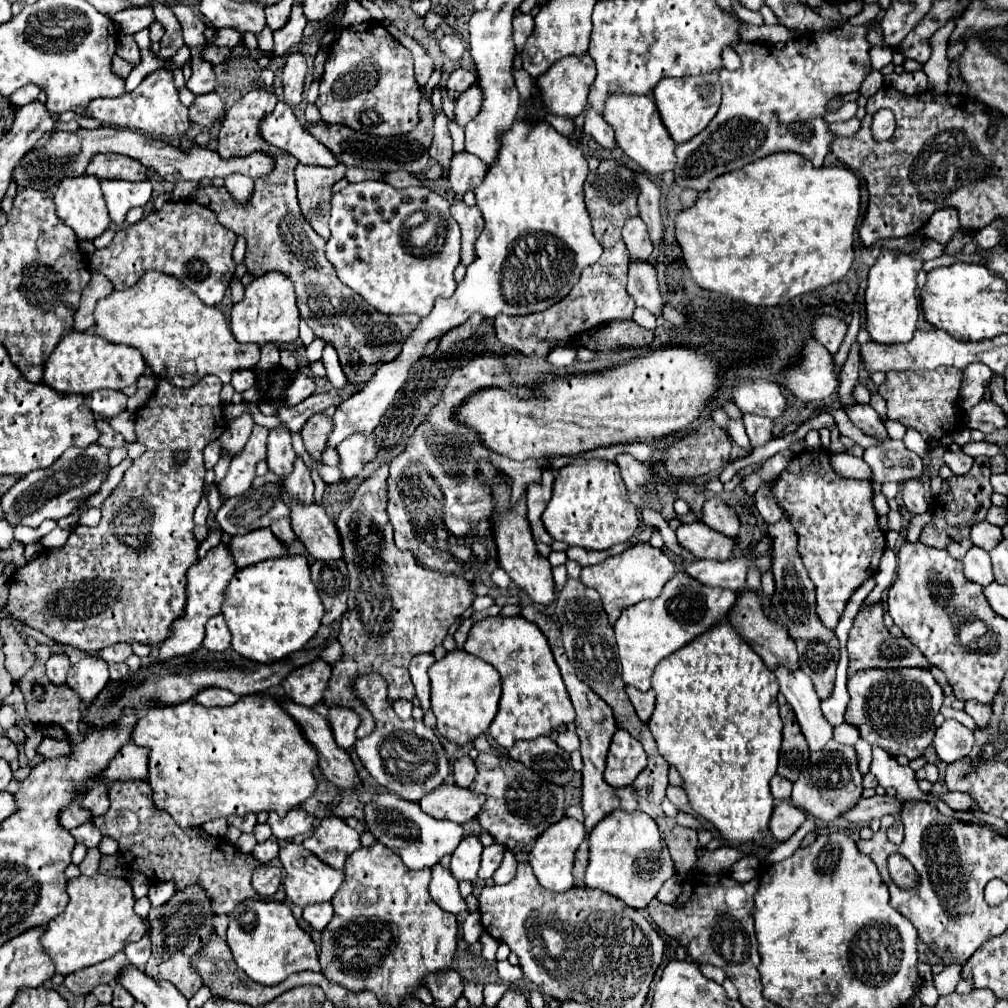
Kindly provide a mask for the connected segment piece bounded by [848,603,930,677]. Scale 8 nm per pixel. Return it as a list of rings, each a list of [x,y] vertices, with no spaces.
[[[880,603],[864,607],[856,615],[854,625],[850,629],[850,639],[848,639],[848,677],[862,671],[864,667],[928,667],[930,665],[908,639],[904,637],[896,639],[884,627],[882,615],[884,615],[884,609]]]

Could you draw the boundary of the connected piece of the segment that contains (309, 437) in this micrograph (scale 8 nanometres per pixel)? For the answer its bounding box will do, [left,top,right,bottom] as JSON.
[300,413,332,463]

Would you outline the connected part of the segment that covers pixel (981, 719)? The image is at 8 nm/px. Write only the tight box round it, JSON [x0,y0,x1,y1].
[964,701,992,729]

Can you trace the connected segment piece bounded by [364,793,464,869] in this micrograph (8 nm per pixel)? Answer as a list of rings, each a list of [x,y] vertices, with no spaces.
[[[390,793],[378,795],[366,805],[364,821],[366,821],[368,831],[380,843],[400,853],[404,865],[408,865],[410,869],[422,869],[422,867],[436,865],[444,855],[452,855],[464,837],[464,827],[460,823],[434,819],[426,815],[418,803],[404,801],[402,797],[396,797]]]

